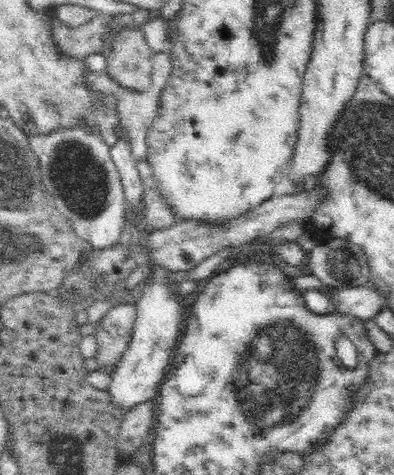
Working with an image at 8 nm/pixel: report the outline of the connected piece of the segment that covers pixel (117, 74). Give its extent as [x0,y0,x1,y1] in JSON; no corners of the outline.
[106,25,153,91]

